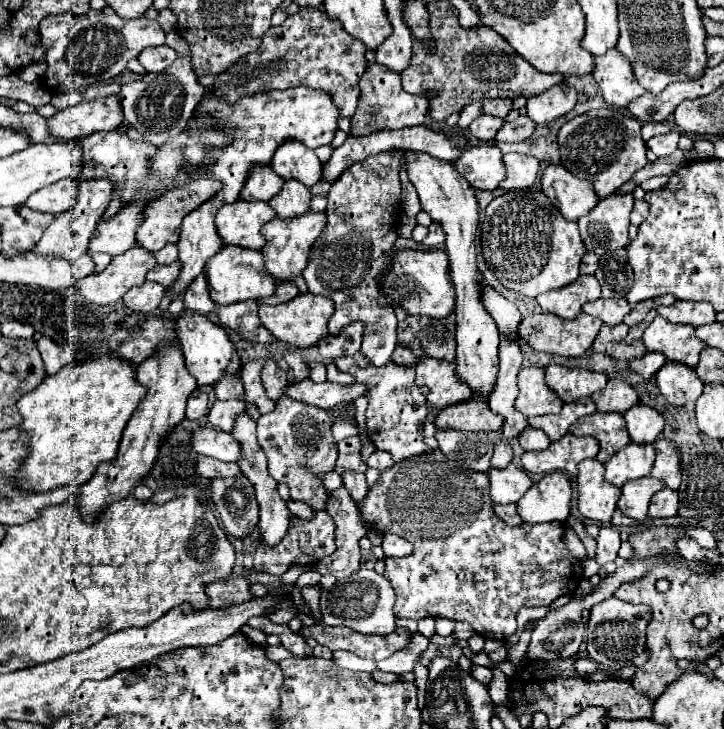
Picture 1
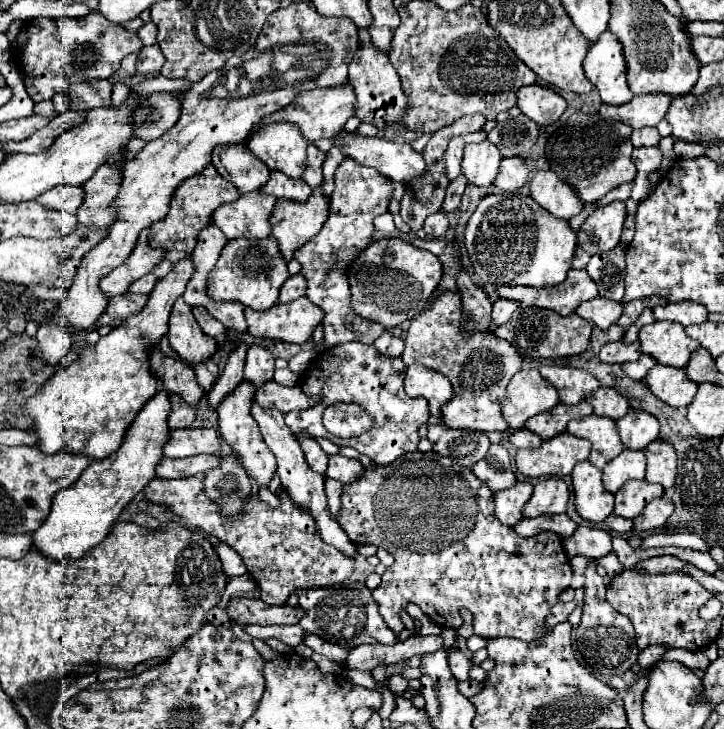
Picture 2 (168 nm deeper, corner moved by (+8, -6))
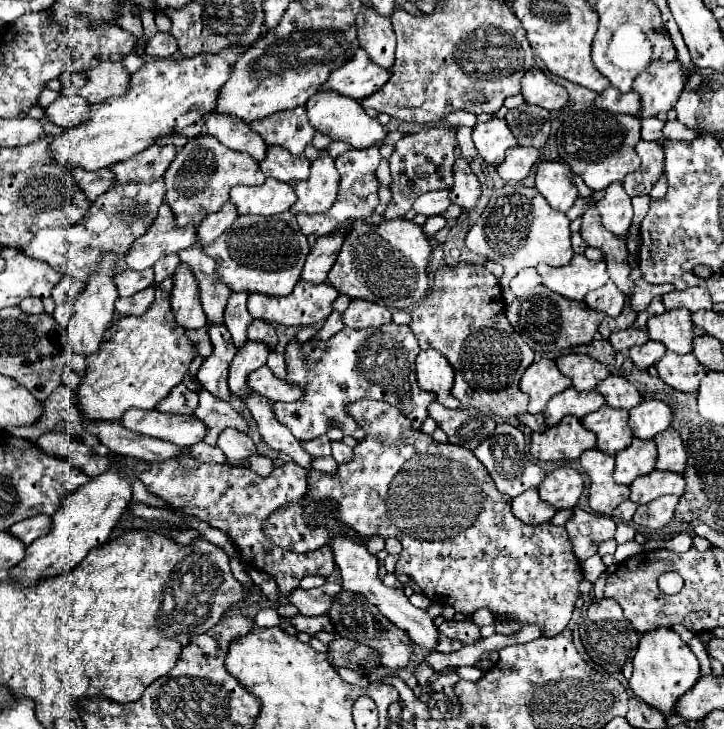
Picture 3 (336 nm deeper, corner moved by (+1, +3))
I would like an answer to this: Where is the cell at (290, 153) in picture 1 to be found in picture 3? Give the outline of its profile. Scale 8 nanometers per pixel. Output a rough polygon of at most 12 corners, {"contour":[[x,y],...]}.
{"contour":[[306,107],[252,125],[266,145],[302,155],[314,137]]}

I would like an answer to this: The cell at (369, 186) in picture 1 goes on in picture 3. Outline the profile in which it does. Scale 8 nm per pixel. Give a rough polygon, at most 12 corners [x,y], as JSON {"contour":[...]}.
{"contour":[[378,147],[336,157],[338,197],[326,213],[300,213],[304,235],[364,221],[378,205]]}

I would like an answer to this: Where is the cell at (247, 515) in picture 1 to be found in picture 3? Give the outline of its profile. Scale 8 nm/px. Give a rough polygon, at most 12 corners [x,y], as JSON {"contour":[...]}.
{"contour":[[224,429],[218,447],[226,463],[242,467],[256,453],[254,441],[236,429]]}

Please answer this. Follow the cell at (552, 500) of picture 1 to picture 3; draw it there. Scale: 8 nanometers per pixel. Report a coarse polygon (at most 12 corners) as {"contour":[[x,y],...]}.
{"contour":[[558,467],[538,487],[540,499],[570,509],[584,491],[582,475]]}

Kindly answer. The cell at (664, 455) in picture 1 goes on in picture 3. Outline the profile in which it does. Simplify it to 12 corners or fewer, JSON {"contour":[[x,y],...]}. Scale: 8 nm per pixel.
{"contour":[[676,429],[654,437],[656,469],[682,473],[686,449]]}

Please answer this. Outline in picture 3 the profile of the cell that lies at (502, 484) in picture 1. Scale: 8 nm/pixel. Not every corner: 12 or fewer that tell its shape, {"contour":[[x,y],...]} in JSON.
{"contour":[[528,489],[512,501],[512,513],[530,525],[548,523],[556,509]]}

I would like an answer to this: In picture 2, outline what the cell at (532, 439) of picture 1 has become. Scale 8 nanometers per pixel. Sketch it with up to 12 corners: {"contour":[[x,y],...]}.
{"contour":[[527,428],[515,430],[509,436],[517,450],[537,448],[543,444],[537,434]]}

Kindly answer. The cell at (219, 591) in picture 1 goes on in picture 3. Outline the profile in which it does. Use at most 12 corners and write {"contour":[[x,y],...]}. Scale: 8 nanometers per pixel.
{"contour":[[340,583],[318,589],[294,589],[290,603],[302,615],[318,617],[330,611]]}

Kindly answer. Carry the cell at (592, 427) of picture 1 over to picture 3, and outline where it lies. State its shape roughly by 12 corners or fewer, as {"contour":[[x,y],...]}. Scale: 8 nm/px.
{"contour":[[602,405],[582,417],[596,447],[616,455],[632,443],[628,411]]}

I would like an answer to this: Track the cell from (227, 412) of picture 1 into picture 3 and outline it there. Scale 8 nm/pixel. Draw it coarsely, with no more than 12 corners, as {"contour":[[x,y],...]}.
{"contour":[[232,293],[224,313],[236,347],[248,341],[246,293]]}

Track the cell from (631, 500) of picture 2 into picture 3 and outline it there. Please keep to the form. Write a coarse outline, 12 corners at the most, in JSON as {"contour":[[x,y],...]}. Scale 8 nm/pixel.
{"contour":[[654,469],[630,485],[630,499],[644,505],[662,495],[684,493],[686,481]]}

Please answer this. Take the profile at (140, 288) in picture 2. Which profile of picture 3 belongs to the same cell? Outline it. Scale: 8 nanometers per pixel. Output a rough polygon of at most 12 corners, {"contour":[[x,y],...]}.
{"contour":[[126,269],[114,277],[120,297],[152,287],[154,271]]}

